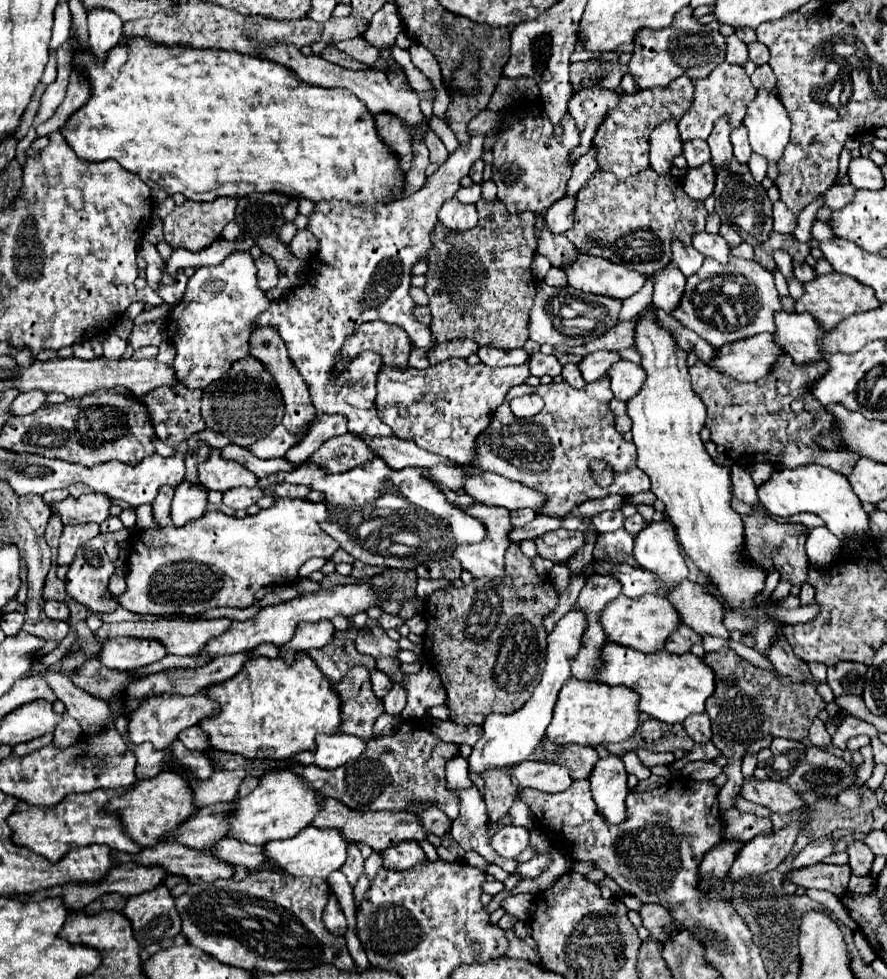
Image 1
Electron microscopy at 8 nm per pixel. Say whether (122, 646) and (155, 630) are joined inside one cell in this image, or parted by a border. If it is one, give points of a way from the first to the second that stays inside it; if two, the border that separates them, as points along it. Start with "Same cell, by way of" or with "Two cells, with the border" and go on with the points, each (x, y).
Two cells, with the border (101, 643), (106, 639), (119, 636), (131, 638), (135, 637), (138, 639), (153, 639), (159, 641), (164, 646), (164, 649), (166, 649), (167, 654)

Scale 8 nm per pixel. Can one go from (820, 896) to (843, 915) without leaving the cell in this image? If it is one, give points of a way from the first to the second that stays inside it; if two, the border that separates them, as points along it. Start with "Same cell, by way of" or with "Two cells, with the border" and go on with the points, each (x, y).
Same cell, by way of (832, 902)

